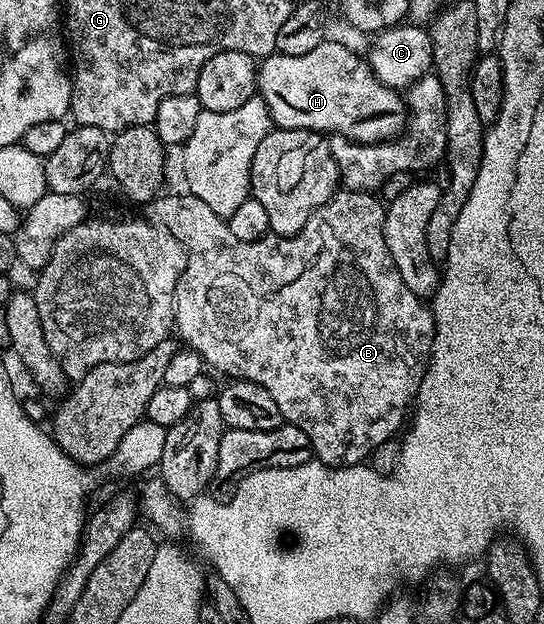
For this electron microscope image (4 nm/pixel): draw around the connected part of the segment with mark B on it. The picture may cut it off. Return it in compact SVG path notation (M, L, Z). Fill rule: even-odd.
M339 190L332 199L324 202L324 206L320 206L320 210L316 210L316 214L312 214L312 218L308 218L304 230L300 230L295 236L267 234L264 239L256 242L240 242L240 238L232 234L229 223L218 216L216 210L200 202L200 198L189 194L166 195L159 194L149 201L145 205L144 216L150 223L167 228L176 239L186 245L186 269L174 291L174 323L176 332L179 332L177 335L183 341L186 339L185 343L197 352L209 367L211 364L215 373L223 372L226 378L251 380L264 386L264 390L272 394L276 406L280 406L283 421L304 430L304 434L308 434L310 439L311 453L320 463L327 464L330 468L347 468L369 461L380 442L395 439L415 403L420 382L430 365L430 351L434 349L434 313L423 297L417 296L408 288L400 270L396 270L396 262L392 262L392 254L388 250L384 234L386 204L372 192Z

